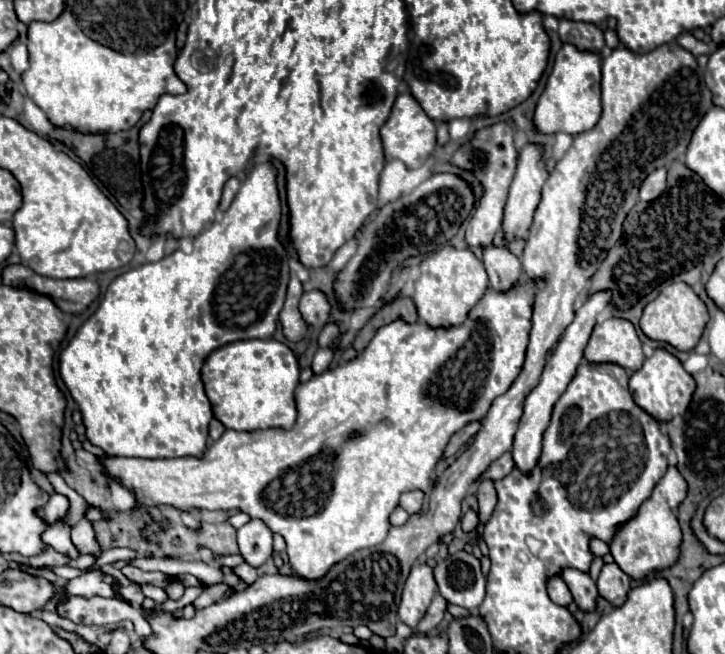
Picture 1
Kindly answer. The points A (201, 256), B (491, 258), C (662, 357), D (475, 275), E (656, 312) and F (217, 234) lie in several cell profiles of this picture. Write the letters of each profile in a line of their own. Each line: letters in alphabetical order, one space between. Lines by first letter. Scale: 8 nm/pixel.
A F
B
C
D
E

